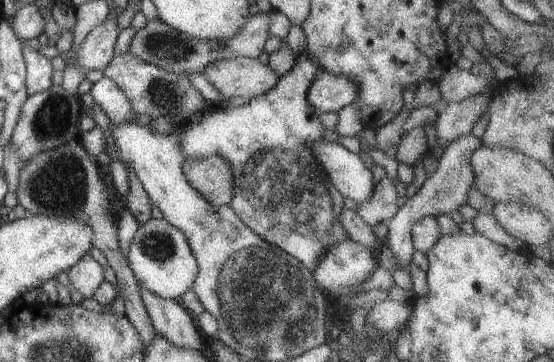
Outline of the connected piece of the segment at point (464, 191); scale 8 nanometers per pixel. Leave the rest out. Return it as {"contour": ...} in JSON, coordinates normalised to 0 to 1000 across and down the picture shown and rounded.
{"contour":[[[854,367],[830,376],[812,392],[803,420],[791,436],[791,459],[778,492],[769,492],[756,525],[727,558],[713,597],[700,610],[700,646],[693,669],[711,696],[718,713],[718,740],[706,760],[713,782],[731,801],[751,798],[744,762],[736,749],[736,735],[745,724],[744,702],[749,696],[744,666],[745,622],[769,597],[782,599],[787,591],[800,594],[819,580],[829,580],[832,569],[843,564],[848,519],[856,511],[857,478],[848,450],[848,431],[854,414],[865,409],[868,387],[859,381]]]}

